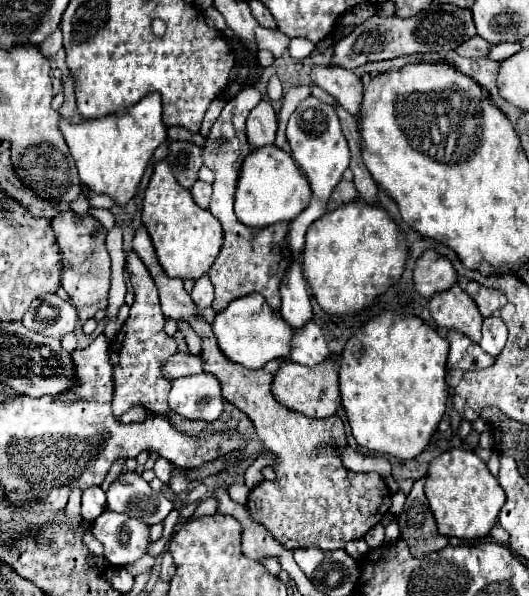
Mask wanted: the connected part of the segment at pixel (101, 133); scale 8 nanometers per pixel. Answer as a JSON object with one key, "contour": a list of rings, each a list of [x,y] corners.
{"contour":[[[149,93],[149,97],[143,97],[137,105],[97,121],[83,121],[79,125],[59,121],[59,129],[75,159],[81,183],[95,193],[109,195],[117,205],[127,205],[133,199],[155,149],[167,143],[159,93]]]}

